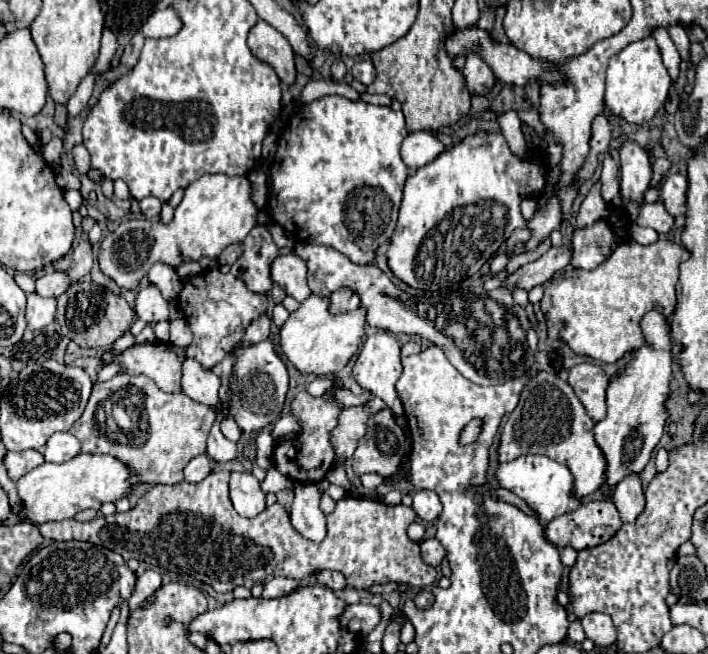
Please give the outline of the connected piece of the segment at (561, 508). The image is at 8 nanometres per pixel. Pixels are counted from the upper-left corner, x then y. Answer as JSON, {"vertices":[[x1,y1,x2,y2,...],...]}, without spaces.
{"vertices":[[528,454,528,456,520,456,506,464,498,464,494,472,494,480,500,488,506,488,514,492,516,496,520,496,530,506,530,510,536,514,536,520,540,522,540,526,546,526,554,518,566,512,574,512,578,510,578,506,582,506,580,498,574,496,574,476,570,474,570,468,546,456]]}

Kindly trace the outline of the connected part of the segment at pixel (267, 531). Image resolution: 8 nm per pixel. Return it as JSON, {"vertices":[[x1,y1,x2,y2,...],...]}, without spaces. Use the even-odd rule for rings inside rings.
{"vertices":[[214,470,210,472,202,482,188,484,180,482,174,486,156,484,152,486,134,508,128,512,116,512,112,516,98,516,90,522,76,522,76,520,62,520,62,522,48,522,38,526,40,534,50,540,86,540,98,546,104,546,108,550,118,552,124,560,136,558,140,562,146,562,150,566,160,566,164,570,192,576,208,586,212,586,218,594,232,592,236,586,248,586,252,584,264,584,274,576,294,578,294,580,306,580,312,574,318,574,320,570,338,570,346,576,346,582,350,588,356,590,370,590,374,584,392,584,392,582,404,582,410,584,414,590,424,590,436,582,436,568,426,566,420,556,420,542,410,540,406,530,416,520,416,514,412,508,406,508,402,504,388,506,380,500,368,500,368,498,352,498,346,496,336,502,334,512,326,516,326,538,316,544,308,538,302,538,298,534,288,518,288,512,278,502,270,508,266,508,262,514,254,518,242,518,230,498,228,498,228,478,230,472,226,470]]}

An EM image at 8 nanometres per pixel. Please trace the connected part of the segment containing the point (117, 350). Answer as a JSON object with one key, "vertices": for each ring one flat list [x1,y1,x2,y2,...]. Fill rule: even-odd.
{"vertices":[[126,332,122,338,118,338,112,346,112,356,118,356,118,354,124,354,130,346,134,344,134,336,130,332]]}

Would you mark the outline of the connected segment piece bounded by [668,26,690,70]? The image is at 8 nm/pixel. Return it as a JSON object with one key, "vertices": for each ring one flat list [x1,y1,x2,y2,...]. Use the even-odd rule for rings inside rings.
{"vertices":[[668,26,668,34,672,38,672,42,676,44,680,56,682,56,682,64,680,68,688,68,688,48,690,48,690,40,686,36,686,28,684,26]]}

